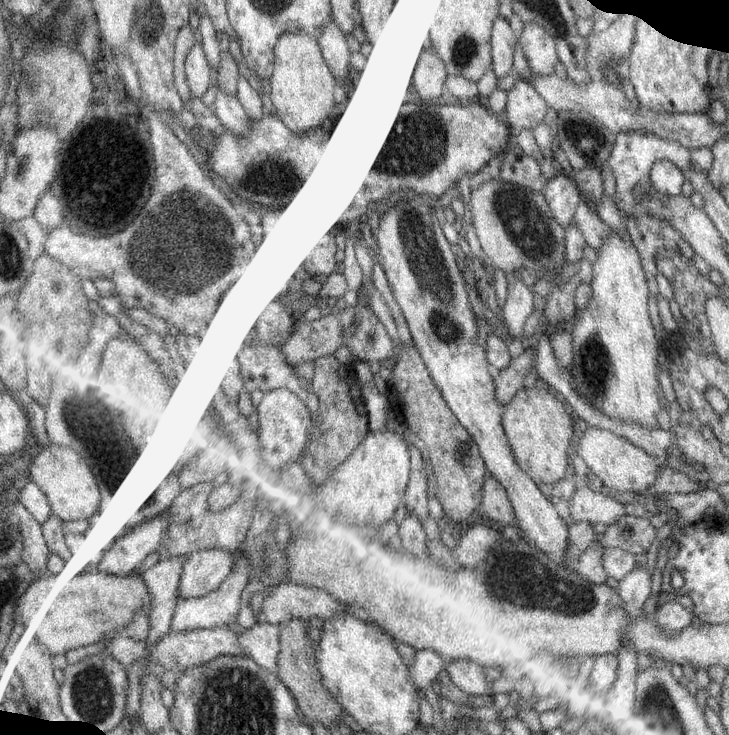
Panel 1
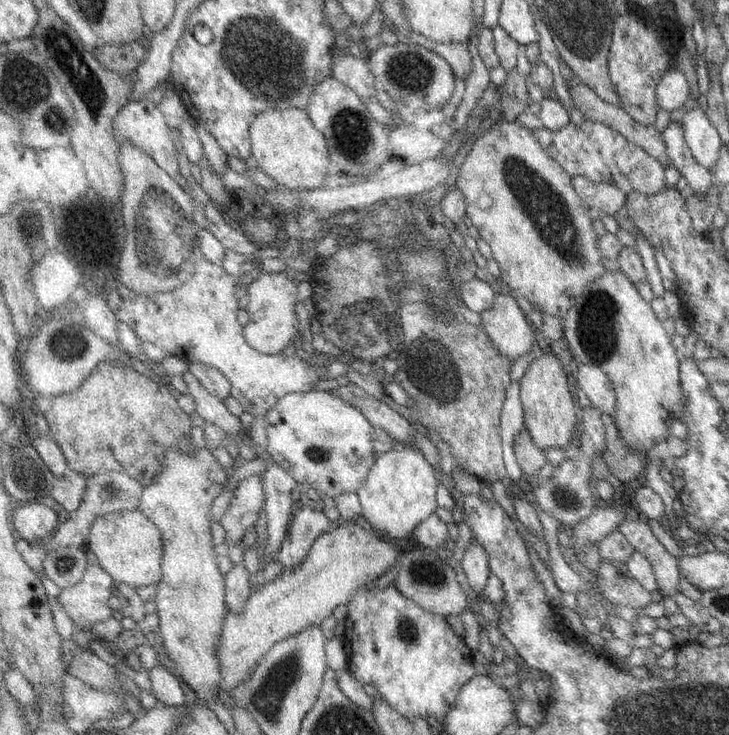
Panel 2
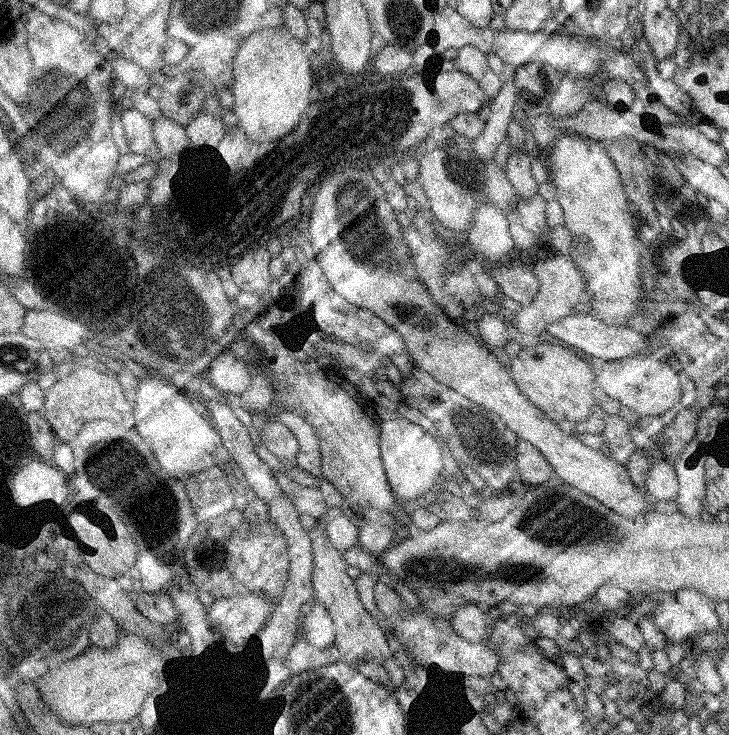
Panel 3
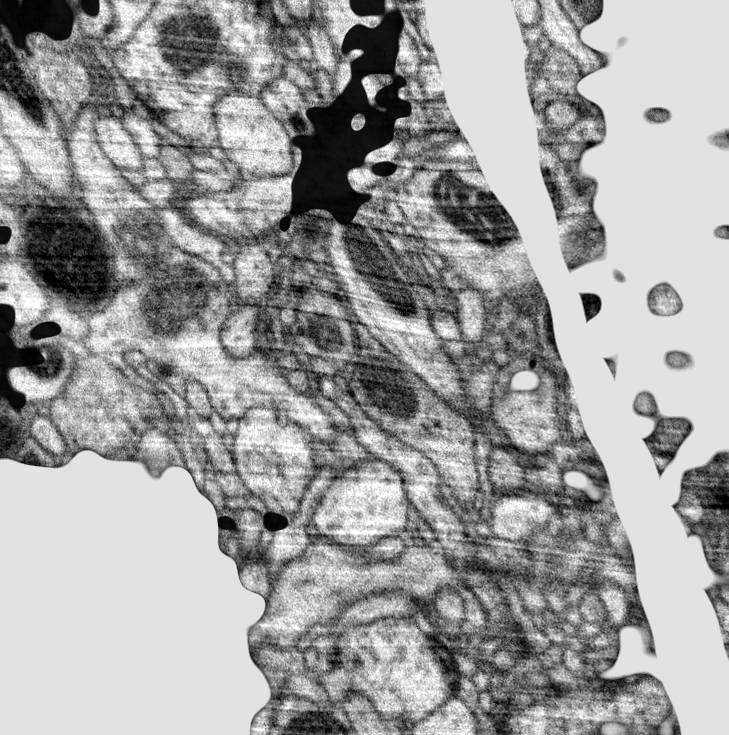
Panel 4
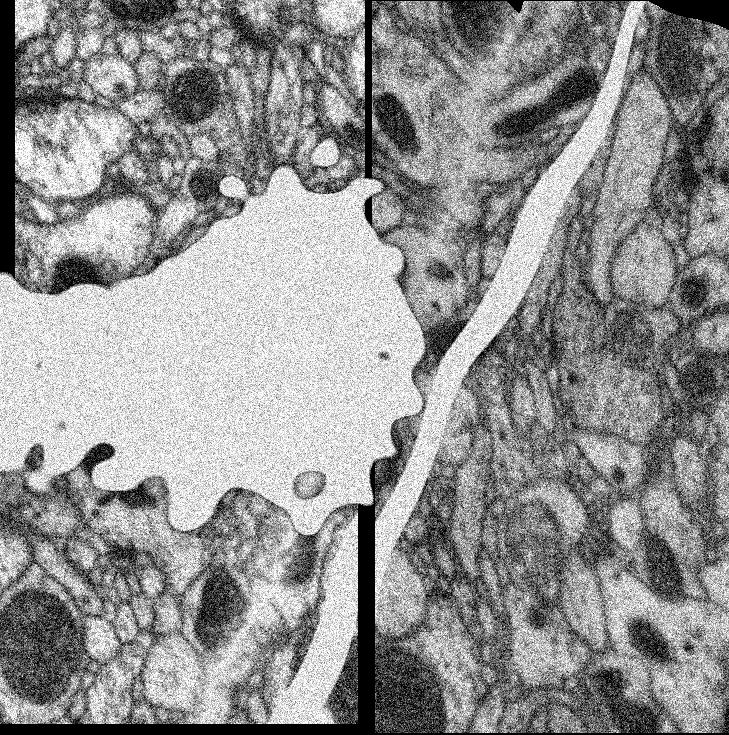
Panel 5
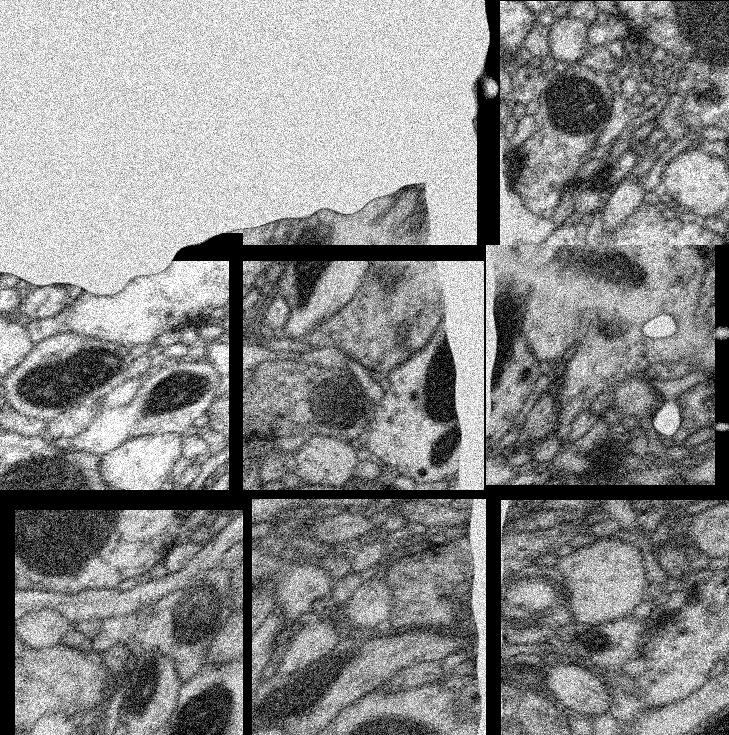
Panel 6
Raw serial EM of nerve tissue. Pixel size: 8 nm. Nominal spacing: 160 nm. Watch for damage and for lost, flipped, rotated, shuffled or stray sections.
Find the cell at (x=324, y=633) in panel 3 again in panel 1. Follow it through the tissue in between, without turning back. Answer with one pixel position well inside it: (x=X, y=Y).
(x=288, y=600)

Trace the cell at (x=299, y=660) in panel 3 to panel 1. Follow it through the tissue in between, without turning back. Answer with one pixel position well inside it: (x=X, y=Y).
(x=260, y=644)

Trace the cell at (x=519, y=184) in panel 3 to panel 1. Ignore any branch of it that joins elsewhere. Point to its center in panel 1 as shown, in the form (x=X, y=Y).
(x=562, y=196)

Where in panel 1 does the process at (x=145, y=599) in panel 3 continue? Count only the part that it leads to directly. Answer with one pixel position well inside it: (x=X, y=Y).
(x=124, y=559)

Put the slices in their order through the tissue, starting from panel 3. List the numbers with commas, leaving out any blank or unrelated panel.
3, 1, 4, 2, 5, 6

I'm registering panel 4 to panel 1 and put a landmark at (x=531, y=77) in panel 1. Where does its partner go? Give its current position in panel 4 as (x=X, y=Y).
(x=431, y=60)

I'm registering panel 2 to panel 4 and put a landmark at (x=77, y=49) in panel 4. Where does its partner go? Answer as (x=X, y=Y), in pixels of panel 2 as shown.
(x=128, y=36)

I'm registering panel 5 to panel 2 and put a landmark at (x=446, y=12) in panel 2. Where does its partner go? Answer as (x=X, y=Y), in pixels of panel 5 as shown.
(x=181, y=671)

